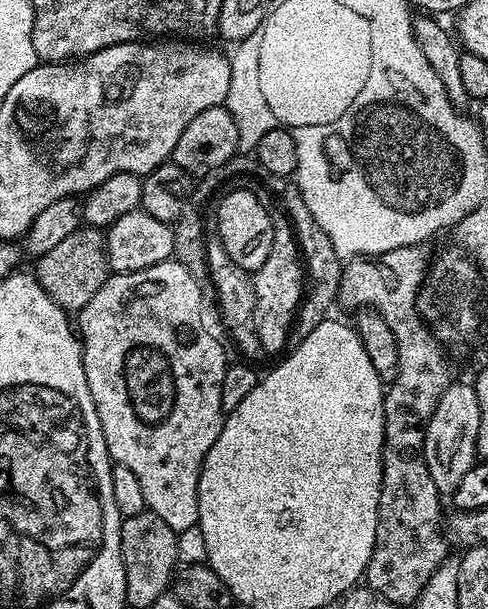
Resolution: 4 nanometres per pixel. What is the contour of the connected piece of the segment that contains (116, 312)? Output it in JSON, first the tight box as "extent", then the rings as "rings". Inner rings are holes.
{"extent":[77,260,229,531],"rings":[[[174,260],[161,264],[153,264],[153,268],[145,268],[128,274],[112,273],[106,284],[99,289],[97,296],[85,304],[83,310],[77,314],[77,333],[83,343],[83,367],[89,384],[89,392],[93,396],[93,404],[97,408],[97,416],[101,420],[101,432],[105,436],[107,452],[111,455],[112,463],[120,462],[125,468],[130,468],[141,484],[141,492],[145,492],[147,509],[153,511],[169,528],[181,531],[193,528],[199,521],[199,477],[205,456],[209,448],[213,448],[213,440],[221,436],[221,428],[225,411],[221,404],[221,380],[225,380],[225,372],[229,365],[229,358],[223,355],[223,346],[210,334],[203,330],[203,315],[205,309],[202,304],[201,288],[197,288],[197,280],[189,276],[183,265]]]}

